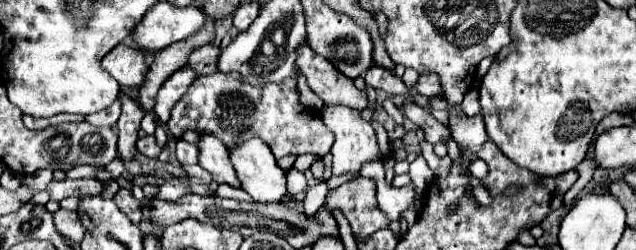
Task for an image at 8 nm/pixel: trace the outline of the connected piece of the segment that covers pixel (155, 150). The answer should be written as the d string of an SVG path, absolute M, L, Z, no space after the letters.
M141 136L137 140L137 150L149 158L157 158L161 154L161 146L155 142L155 136Z

